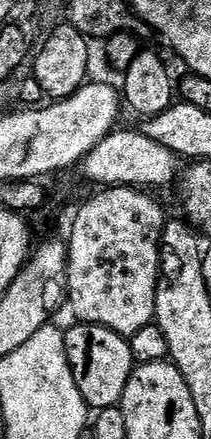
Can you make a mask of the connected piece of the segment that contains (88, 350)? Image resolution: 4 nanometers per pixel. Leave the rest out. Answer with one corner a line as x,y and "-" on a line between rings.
78,322
73,326
75,328
67,327
64,332
66,361
70,363
70,369
76,378
76,386
84,398
87,409
119,407
122,403
124,386
128,386
128,378
136,367
129,339
99,324

